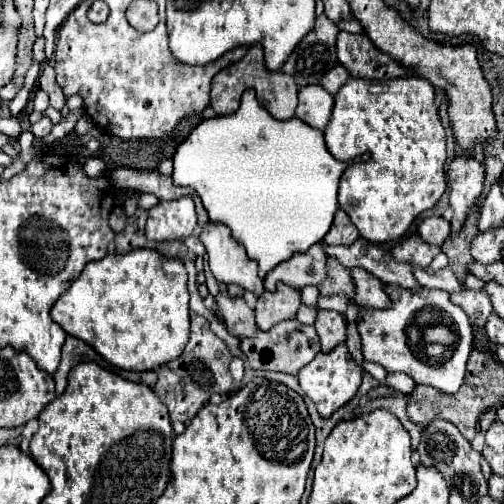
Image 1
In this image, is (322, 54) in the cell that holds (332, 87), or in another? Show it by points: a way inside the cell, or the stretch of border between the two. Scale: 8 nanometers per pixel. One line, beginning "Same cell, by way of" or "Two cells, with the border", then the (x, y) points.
Two cells, with the border (317, 85), (318, 80), (324, 74), (326, 74), (328, 70), (331, 70), (332, 68), (334, 68), (334, 66), (339, 65)

